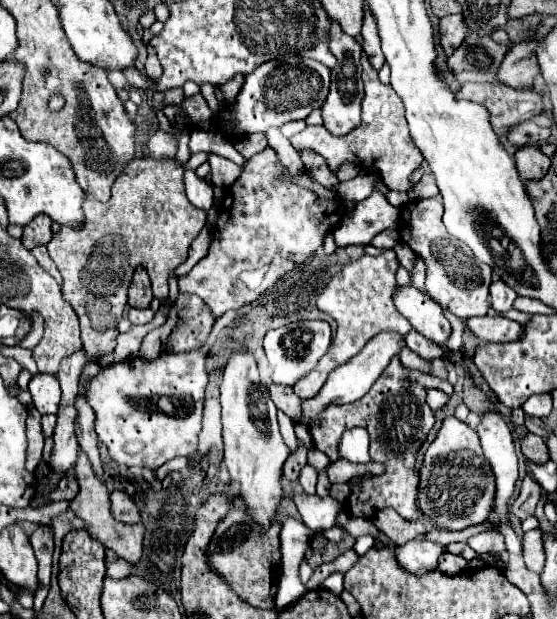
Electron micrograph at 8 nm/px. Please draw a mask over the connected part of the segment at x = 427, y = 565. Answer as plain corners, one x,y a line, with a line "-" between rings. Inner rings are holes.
422,538
396,548
396,558
400,566
404,566
404,570
416,576
432,572
438,566
438,558
442,554
446,554
446,546

